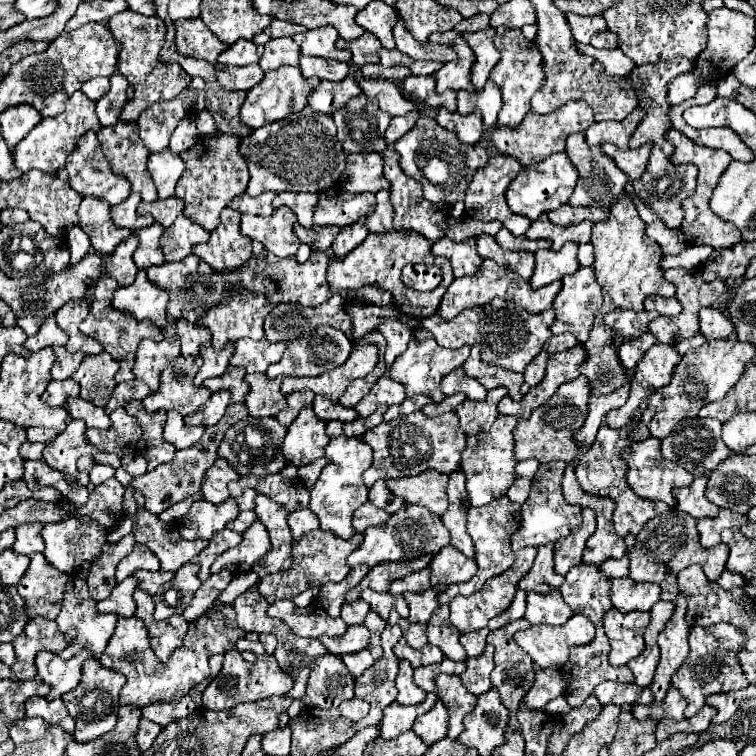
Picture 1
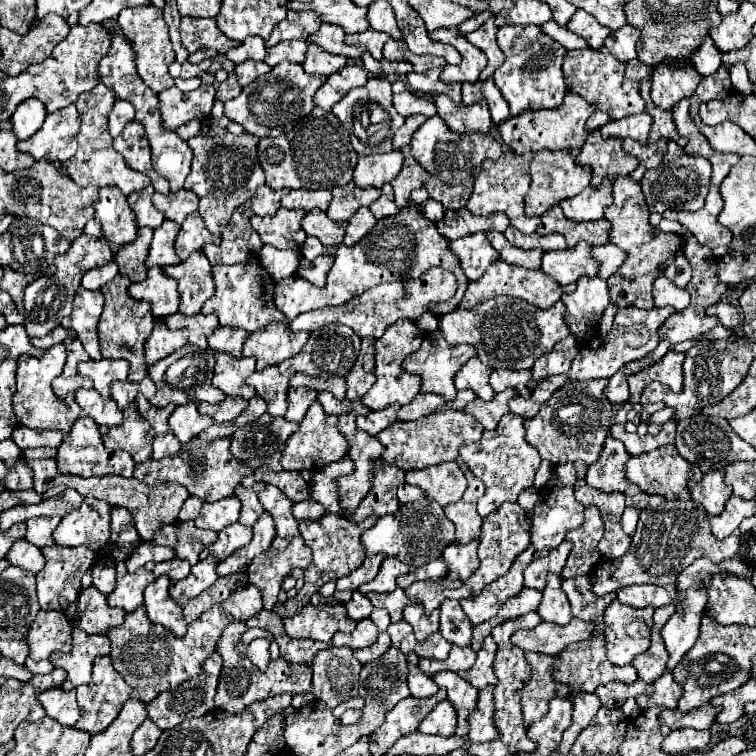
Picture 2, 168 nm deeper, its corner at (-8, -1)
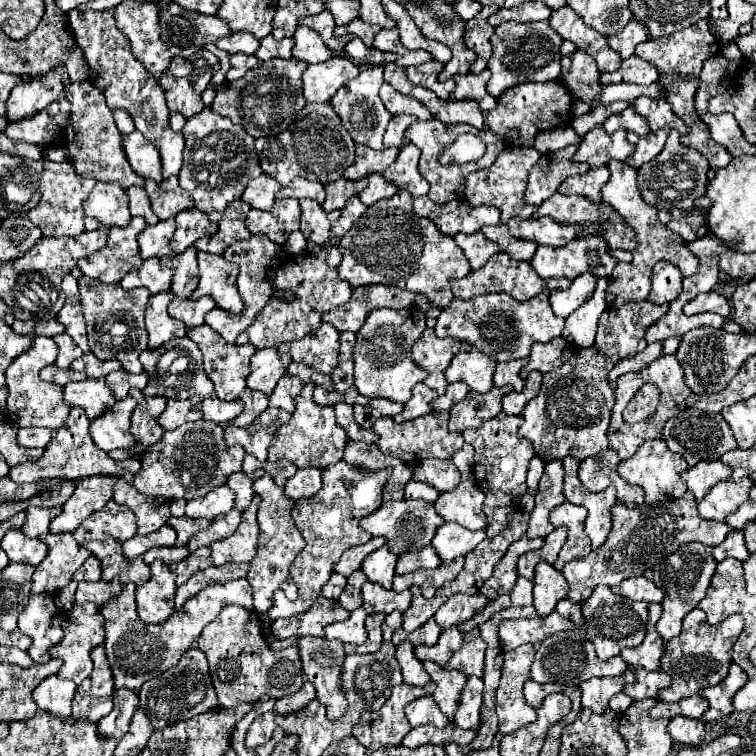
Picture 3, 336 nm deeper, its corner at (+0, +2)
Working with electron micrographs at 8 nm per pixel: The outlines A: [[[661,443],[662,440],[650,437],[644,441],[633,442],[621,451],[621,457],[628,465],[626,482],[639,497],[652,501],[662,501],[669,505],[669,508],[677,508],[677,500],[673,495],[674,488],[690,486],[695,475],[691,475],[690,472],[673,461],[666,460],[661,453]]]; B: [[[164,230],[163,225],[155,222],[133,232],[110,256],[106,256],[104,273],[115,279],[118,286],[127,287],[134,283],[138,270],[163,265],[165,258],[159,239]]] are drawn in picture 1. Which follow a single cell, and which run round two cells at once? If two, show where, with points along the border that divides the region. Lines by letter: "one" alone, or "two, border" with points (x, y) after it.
A: one
B: two, border (135, 231), (138, 246), (132, 253), (132, 259), (138, 269)

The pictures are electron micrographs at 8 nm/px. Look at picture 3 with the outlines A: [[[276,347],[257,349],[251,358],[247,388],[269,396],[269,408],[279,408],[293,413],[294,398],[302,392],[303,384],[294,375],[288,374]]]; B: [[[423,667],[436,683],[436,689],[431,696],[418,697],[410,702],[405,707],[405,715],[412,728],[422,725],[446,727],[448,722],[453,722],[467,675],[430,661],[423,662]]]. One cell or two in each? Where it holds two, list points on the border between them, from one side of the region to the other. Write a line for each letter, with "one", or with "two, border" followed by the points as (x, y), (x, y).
A: two, border (286, 372), (277, 381), (273, 390), (268, 395)
B: two, border (430, 696), (438, 708), (449, 721)

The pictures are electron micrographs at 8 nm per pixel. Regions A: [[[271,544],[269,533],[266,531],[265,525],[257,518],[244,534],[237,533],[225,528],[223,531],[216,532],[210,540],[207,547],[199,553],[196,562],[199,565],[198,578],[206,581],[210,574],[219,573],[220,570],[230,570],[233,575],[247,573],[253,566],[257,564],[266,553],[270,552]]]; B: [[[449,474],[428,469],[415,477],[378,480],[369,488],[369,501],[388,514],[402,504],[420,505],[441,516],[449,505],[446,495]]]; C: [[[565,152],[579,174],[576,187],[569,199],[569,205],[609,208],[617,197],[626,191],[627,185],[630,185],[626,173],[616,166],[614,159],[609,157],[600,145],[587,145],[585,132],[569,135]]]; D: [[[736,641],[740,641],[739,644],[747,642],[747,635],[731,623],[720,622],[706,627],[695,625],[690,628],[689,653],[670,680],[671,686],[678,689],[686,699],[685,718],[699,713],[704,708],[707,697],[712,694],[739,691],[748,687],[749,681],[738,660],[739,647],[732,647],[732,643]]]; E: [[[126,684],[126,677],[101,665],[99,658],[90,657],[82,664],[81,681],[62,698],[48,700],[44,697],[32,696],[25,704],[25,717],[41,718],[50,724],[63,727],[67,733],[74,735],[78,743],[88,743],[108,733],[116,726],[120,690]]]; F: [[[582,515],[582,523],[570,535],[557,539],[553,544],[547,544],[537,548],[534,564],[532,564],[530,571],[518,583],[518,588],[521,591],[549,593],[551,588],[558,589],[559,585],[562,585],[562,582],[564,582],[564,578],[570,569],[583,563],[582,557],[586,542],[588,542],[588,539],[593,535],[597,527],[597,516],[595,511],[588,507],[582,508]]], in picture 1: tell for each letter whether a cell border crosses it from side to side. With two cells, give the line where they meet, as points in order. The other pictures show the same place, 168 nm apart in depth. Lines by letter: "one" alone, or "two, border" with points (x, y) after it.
A: two, border (243, 534), (238, 544), (228, 548), (210, 566), (209, 571), (211, 573)
B: two, border (386, 480), (386, 487), (404, 502)
C: one
D: one
E: two, border (62, 698), (67, 713), (74, 721), (73, 733)
F: two, border (553, 544), (554, 569), (564, 576)

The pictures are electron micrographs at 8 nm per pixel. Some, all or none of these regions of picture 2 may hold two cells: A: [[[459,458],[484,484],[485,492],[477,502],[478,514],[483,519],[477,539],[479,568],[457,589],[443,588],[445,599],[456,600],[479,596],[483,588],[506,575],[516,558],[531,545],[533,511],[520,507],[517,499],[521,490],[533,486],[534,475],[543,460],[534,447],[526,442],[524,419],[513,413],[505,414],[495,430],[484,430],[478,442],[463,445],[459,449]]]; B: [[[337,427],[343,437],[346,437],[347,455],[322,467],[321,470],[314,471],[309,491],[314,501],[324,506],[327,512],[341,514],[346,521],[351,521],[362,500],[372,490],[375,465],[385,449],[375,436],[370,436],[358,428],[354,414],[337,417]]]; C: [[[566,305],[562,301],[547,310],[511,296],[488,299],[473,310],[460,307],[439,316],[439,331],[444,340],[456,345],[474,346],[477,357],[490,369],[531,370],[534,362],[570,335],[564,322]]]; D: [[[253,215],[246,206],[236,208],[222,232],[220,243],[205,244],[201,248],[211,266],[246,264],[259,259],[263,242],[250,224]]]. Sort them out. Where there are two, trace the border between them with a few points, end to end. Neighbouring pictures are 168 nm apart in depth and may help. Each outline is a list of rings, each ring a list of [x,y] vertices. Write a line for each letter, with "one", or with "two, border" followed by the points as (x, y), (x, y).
A: two, border (516, 502), (505, 501), (482, 518)
B: two, border (347, 454), (353, 463), (353, 469), (341, 474), (334, 482), (335, 500), (340, 513)
C: one
D: one

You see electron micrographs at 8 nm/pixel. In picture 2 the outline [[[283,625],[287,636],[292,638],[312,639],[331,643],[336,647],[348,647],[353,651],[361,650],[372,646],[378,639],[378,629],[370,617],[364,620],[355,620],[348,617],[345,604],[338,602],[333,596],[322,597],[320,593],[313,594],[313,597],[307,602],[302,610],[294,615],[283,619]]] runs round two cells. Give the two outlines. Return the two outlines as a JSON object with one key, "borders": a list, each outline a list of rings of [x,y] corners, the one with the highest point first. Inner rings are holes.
{"borders":[[[[313,594],[302,610],[283,619],[287,636],[312,639],[331,643],[337,632],[349,634],[356,629],[357,623],[348,617],[345,604],[333,596],[322,597]]],[[[370,617],[357,622],[356,629],[349,634],[337,632],[332,636],[331,645],[348,647],[353,651],[372,646],[378,639],[378,629]]]]}

